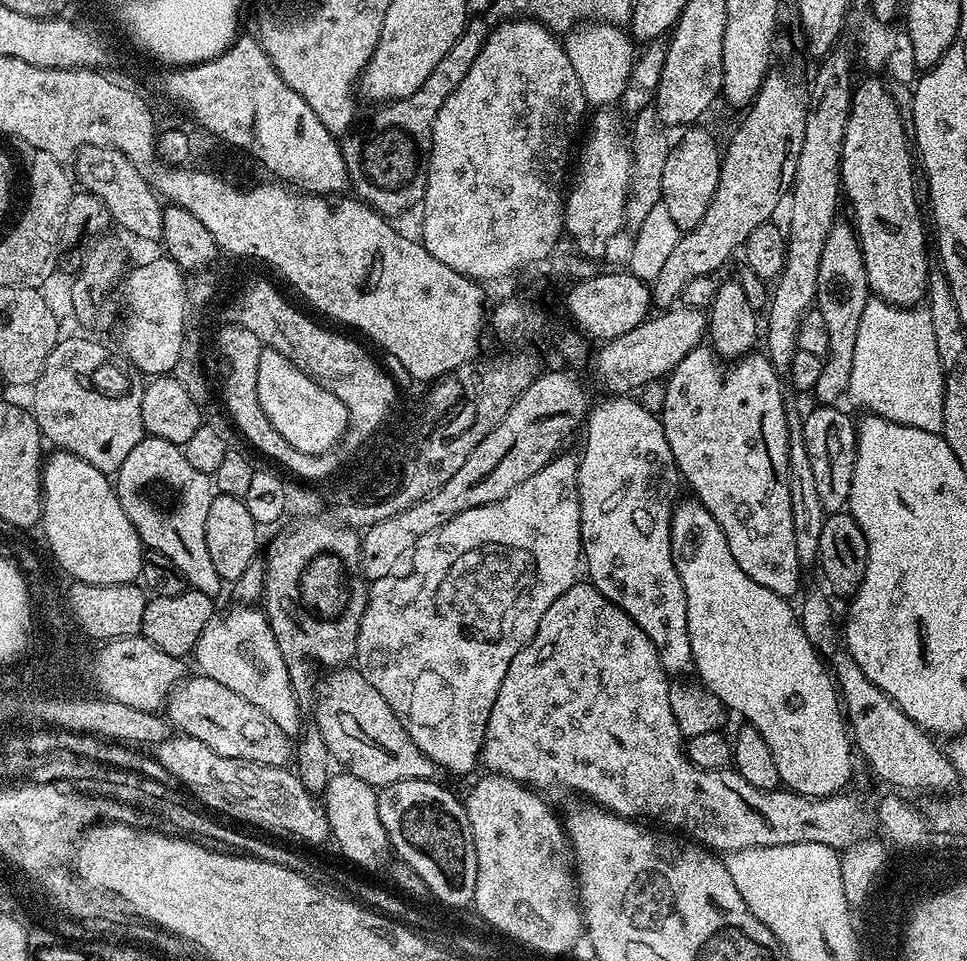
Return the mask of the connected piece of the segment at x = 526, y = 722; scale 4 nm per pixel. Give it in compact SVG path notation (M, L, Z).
M590 582L572 584L570 590L566 590L566 594L554 598L554 602L550 602L550 610L542 614L542 622L538 622L538 630L532 641L522 650L518 650L518 654L514 654L514 662L510 662L510 670L506 670L506 678L502 678L498 698L494 698L494 710L490 710L490 722L486 722L482 764L489 773L504 775L533 790L569 788L570 791L577 792L580 798L605 808L607 812L613 812L615 816L627 816L628 819L637 822L657 820L658 823L665 824L665 826L660 825L665 829L677 828L678 831L685 832L680 834L720 854L737 852L743 848L765 848L787 844L825 844L831 848L843 850L848 845L855 844L861 835L860 804L856 800L851 800L848 794L813 798L799 796L796 792L787 790L763 792L758 790L758 786L750 786L750 782L746 782L746 778L742 778L731 767L702 769L696 766L685 752L685 741L682 739L674 712L670 708L670 676L664 671L656 647L617 604L607 600Z

